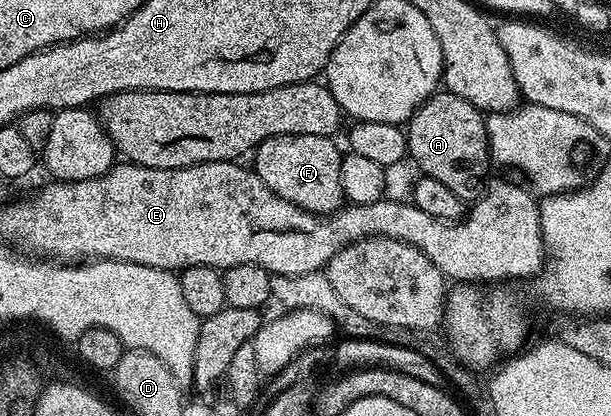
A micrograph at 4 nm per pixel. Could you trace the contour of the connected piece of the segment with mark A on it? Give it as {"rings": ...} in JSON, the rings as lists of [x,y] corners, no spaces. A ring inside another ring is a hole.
{"rings":[[[444,90],[434,92],[413,111],[413,117],[407,122],[407,139],[408,159],[421,167],[420,175],[443,182],[443,186],[455,190],[466,202],[482,191],[487,180],[485,171],[491,168],[489,145],[485,143],[485,116],[467,98]]]}

